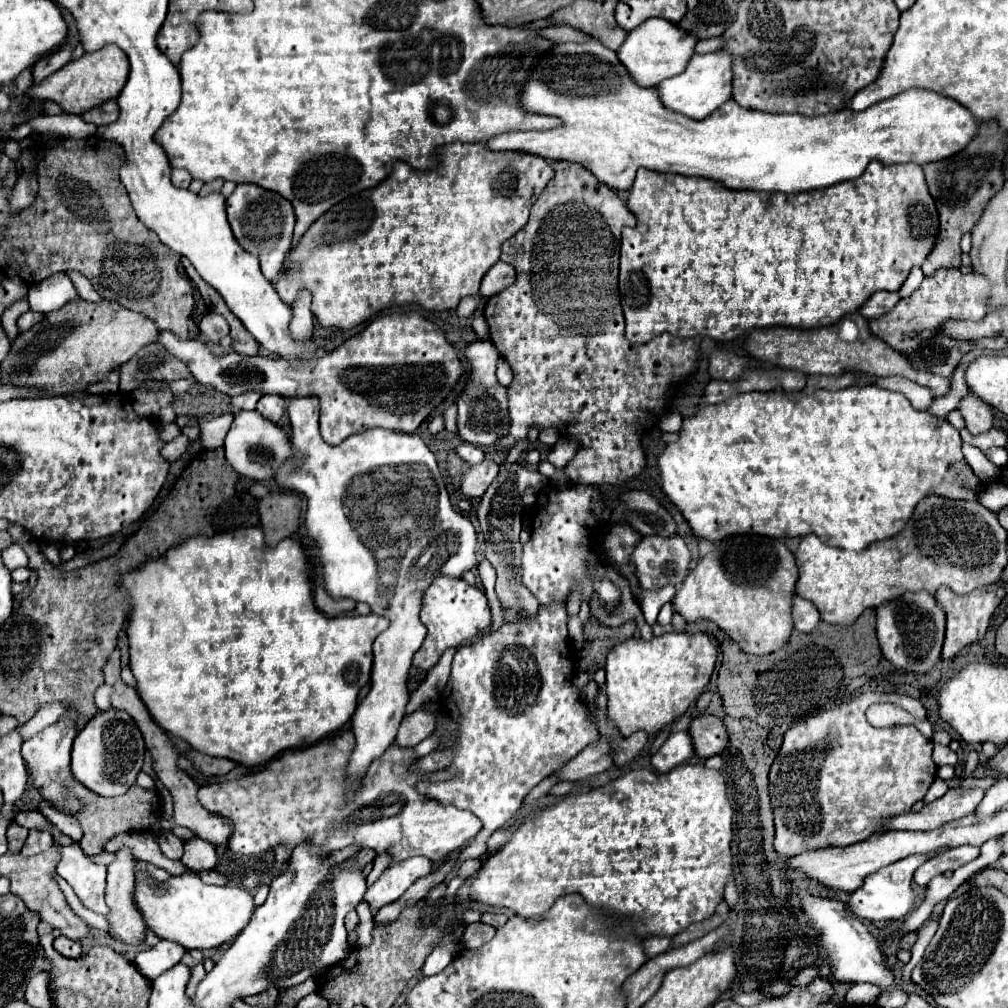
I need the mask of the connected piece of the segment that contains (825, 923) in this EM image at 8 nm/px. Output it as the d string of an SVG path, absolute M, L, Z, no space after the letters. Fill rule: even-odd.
M809 895L801 897L801 901L803 901L803 913L807 921L821 933L821 947L831 961L831 973L837 981L873 983L881 989L881 993L891 989L895 977L893 971L883 961L879 941L867 931L867 927L857 917L847 913L845 903L823 899L823 897L809 897Z

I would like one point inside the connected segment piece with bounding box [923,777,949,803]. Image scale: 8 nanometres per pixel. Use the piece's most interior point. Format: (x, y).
(939, 787)

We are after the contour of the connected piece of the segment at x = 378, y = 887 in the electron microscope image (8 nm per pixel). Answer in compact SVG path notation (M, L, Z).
M409 857L395 863L367 889L363 901L369 903L371 909L381 909L383 905L397 901L417 879L427 877L431 871L433 863L427 857Z

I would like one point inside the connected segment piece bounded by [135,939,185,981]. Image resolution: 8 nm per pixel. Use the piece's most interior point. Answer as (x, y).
(151, 962)

